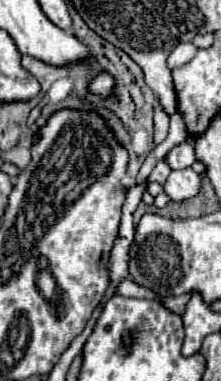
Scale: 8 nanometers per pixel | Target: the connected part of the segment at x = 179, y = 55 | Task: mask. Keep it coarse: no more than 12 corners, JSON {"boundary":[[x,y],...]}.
{"boundary":[[179,43],[169,55],[171,69],[185,65],[197,53],[193,43]]}

